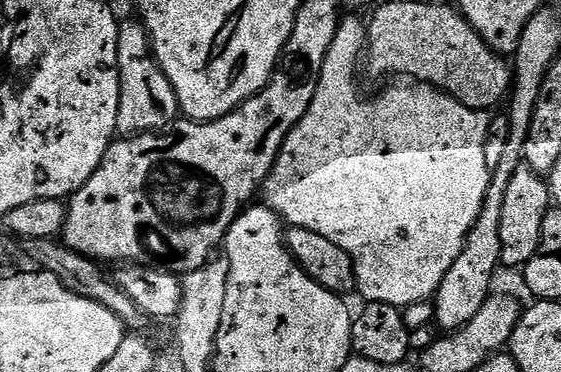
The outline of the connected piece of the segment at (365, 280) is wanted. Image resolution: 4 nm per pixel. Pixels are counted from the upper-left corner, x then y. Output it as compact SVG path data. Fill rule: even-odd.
M342 17L335 32L335 40L331 40L331 48L325 57L319 84L315 88L315 96L303 120L299 120L299 124L295 124L295 128L287 136L271 172L265 177L265 183L261 185L259 198L264 205L281 217L282 223L290 227L302 226L311 232L319 232L319 236L327 236L331 244L339 244L339 248L343 248L343 252L351 256L357 277L356 293L362 294L366 303L382 302L404 308L416 302L430 301L436 295L439 284L443 284L443 276L447 276L451 264L455 264L465 243L467 232L471 232L483 208L483 200L487 196L491 177L491 171L487 168L487 159L483 156L483 144L487 140L490 115L480 110L467 108L457 98L428 84L389 86L382 94L377 94L374 98L364 98L357 91L357 61L360 58L362 61L366 46L366 23L360 22L357 18Z

